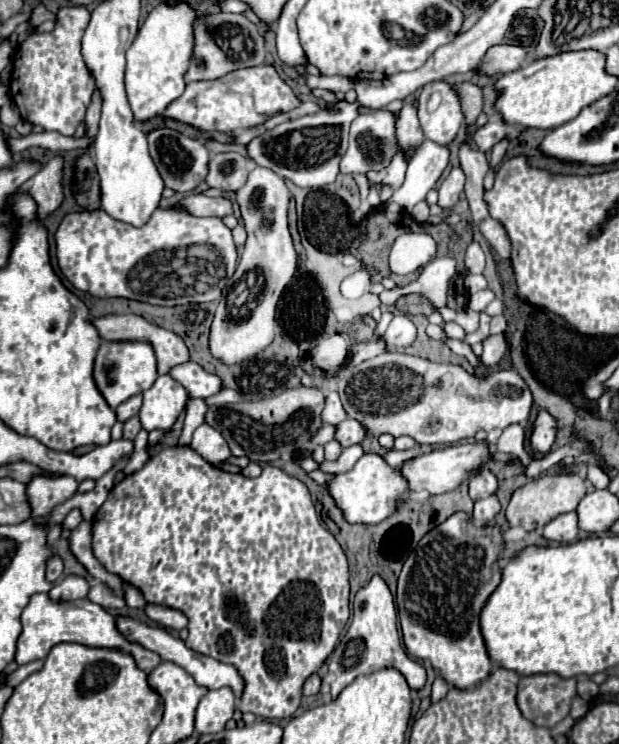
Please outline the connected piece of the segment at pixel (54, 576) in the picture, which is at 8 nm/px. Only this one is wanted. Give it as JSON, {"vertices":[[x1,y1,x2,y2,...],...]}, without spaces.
{"vertices":[[50,557,48,561,46,561,46,579,50,581,50,583,54,583,54,581,58,581,62,577,62,559,60,557]]}

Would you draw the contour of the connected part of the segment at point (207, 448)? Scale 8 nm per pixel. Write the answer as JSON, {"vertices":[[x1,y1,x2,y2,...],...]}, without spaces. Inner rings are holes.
{"vertices":[[200,425,194,431,190,447,194,447,194,451,198,451,198,455,202,455,202,459,206,459,208,463,214,463,214,465,228,461,232,455,226,439,222,439,222,435,218,435,218,431,214,431,214,427,206,427,206,425]]}

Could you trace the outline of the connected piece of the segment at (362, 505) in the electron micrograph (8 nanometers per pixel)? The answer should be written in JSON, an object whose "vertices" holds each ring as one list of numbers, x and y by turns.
{"vertices":[[364,453,350,471,334,473,330,481,324,483,328,495,336,501,336,507,342,511,348,523,358,525,378,525,392,513,396,513,402,501,410,495,408,481,402,475,400,467,390,467,382,455,378,453]]}

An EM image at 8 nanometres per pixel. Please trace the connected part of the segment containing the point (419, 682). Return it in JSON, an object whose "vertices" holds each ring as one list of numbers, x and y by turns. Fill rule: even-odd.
{"vertices":[[378,575,370,579,366,587,362,587,356,597,354,597,354,615,352,623,348,627,348,633,342,637,334,653,330,655,328,661,328,683,330,683,330,693,332,699,340,695,344,687,348,687,358,675,370,675,374,671,380,671,384,667,392,667,400,671,412,691,420,691,426,683,426,671,420,663,408,659,404,647,400,645,398,637,398,615,394,607,394,597]]}

